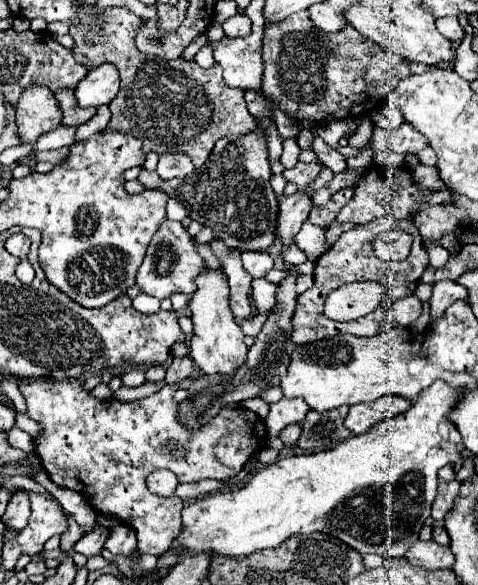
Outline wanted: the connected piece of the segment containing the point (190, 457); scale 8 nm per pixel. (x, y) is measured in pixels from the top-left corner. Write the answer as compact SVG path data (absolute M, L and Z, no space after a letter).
M30 380L28 384L26 382L18 382L18 388L28 404L28 416L32 420L36 420L42 428L42 432L38 436L34 436L34 442L36 442L36 456L42 464L42 468L46 470L48 478L60 486L60 488L68 488L68 490L74 490L74 492L80 492L86 496L88 504L104 516L114 516L118 518L120 522L124 522L126 526L134 528L136 534L138 534L138 550L144 552L144 554L154 554L154 556L162 556L166 550L168 550L168 544L180 534L182 530L182 508L184 508L184 500L182 498L158 498L154 494L150 494L150 490L146 488L146 476L152 472L152 470L158 470L158 468L168 468L172 470L180 482L198 482L198 480L204 480L204 478L214 478L214 480L228 480L232 476L236 476L242 466L250 460L250 456L254 454L254 450L260 448L260 434L258 434L258 422L260 418L254 414L254 412L248 412L246 408L226 408L226 410L220 410L216 414L216 418L212 420L212 424L204 424L202 428L186 428L184 424L180 424L178 420L178 402L174 400L174 392L178 390L178 384L172 384L172 386L164 386L160 388L156 394L144 398L144 400L136 400L136 402L120 402L120 400L100 400L100 398L94 398L92 396L92 390L86 390L82 388L84 380L62 380L62 382L56 382L56 380Z

